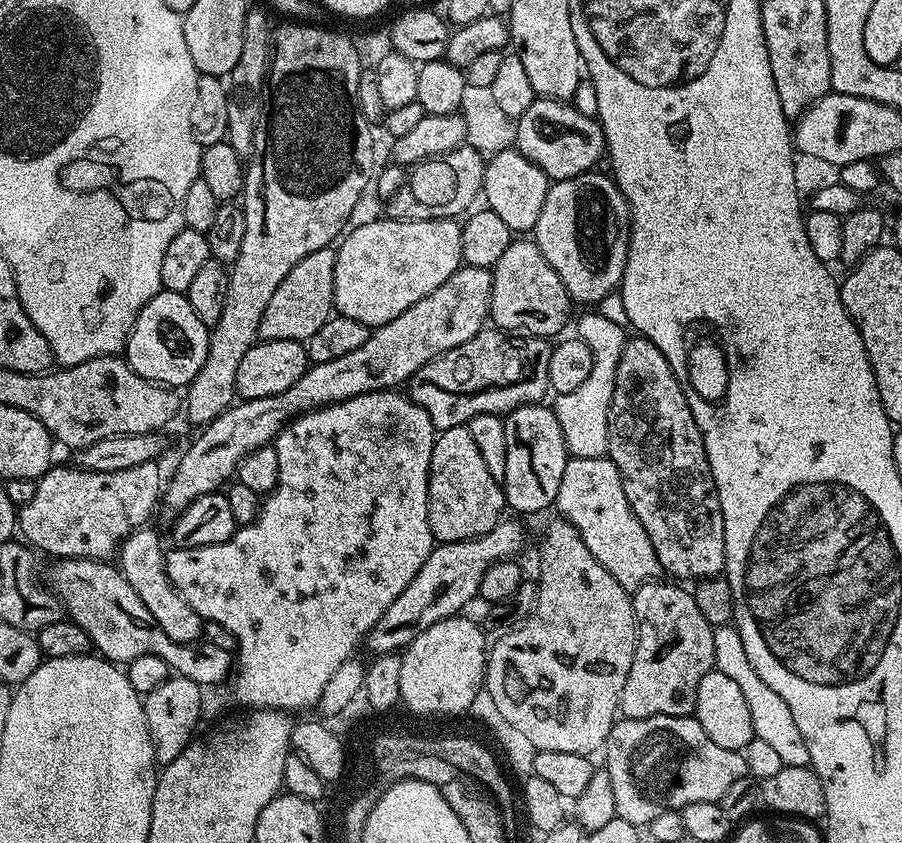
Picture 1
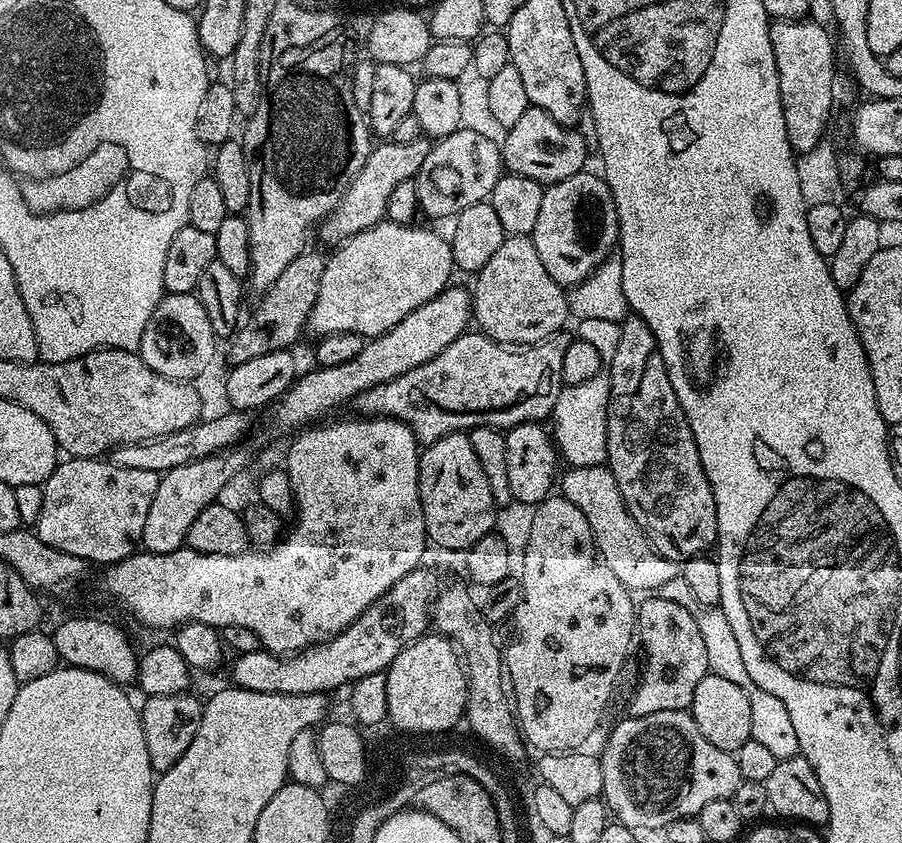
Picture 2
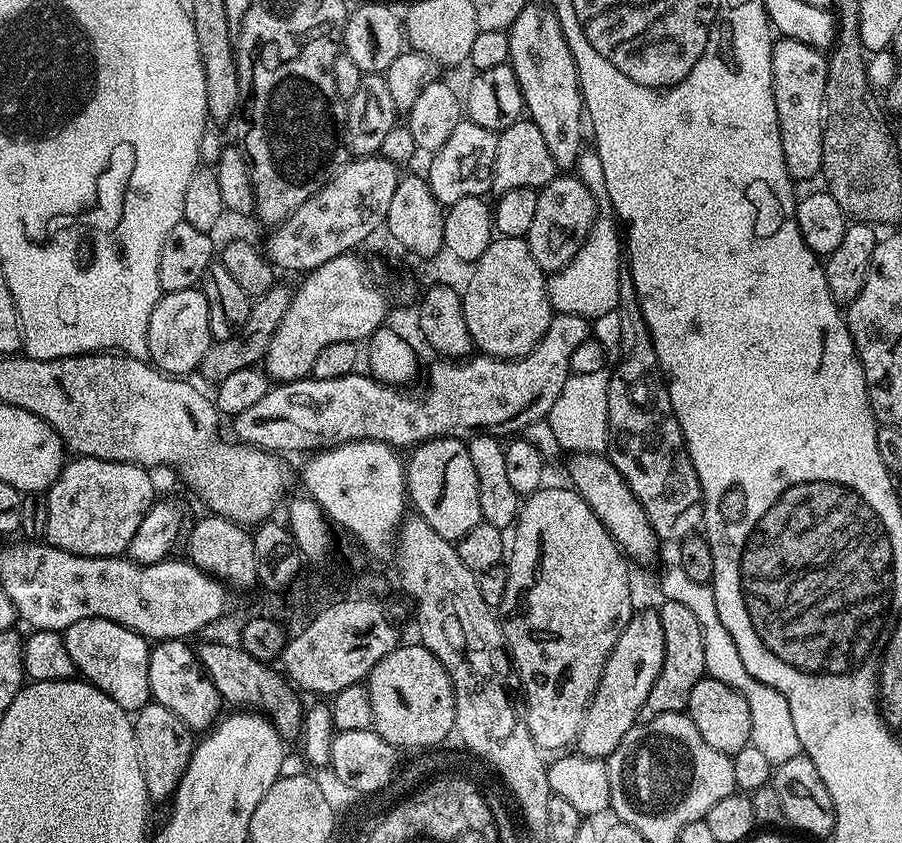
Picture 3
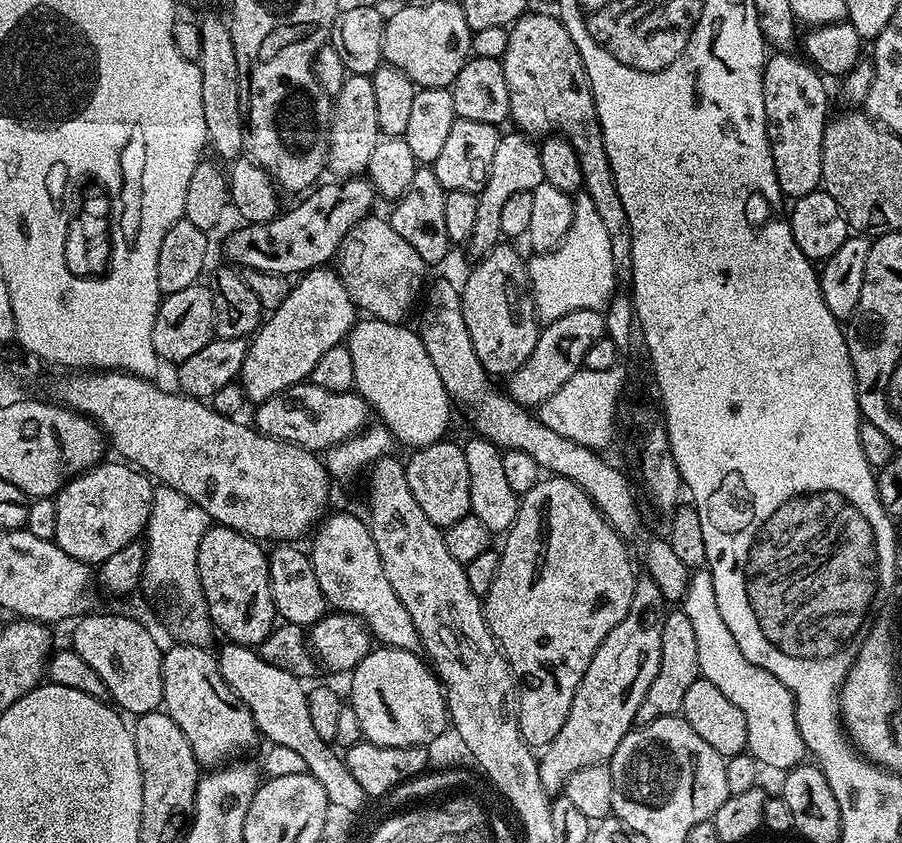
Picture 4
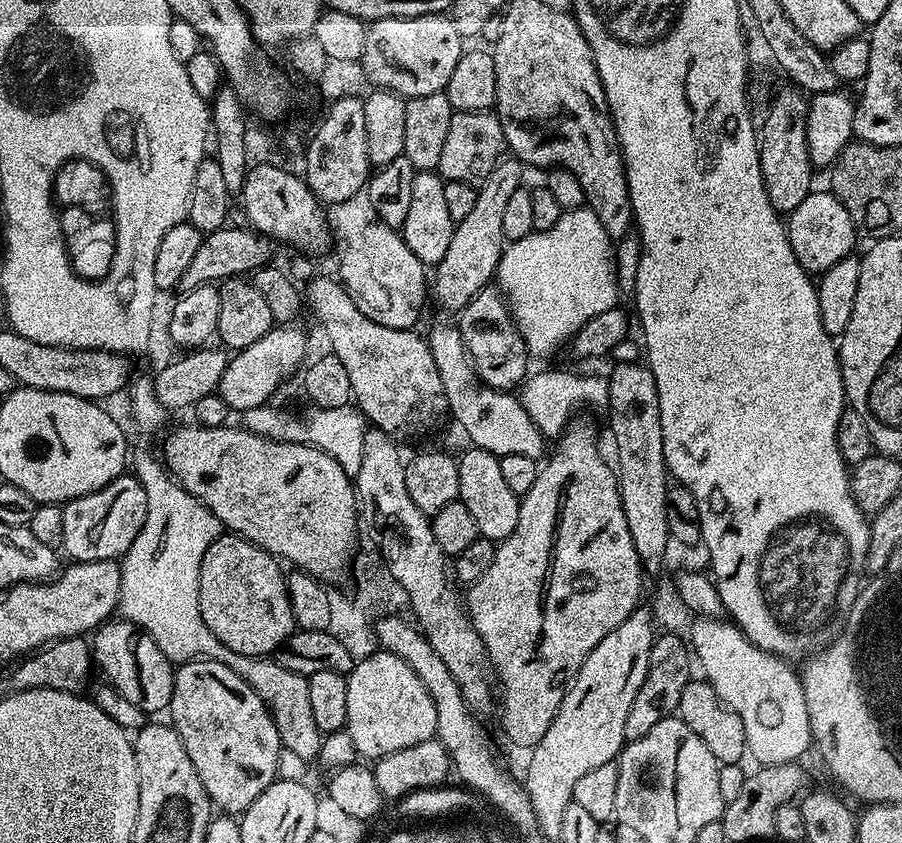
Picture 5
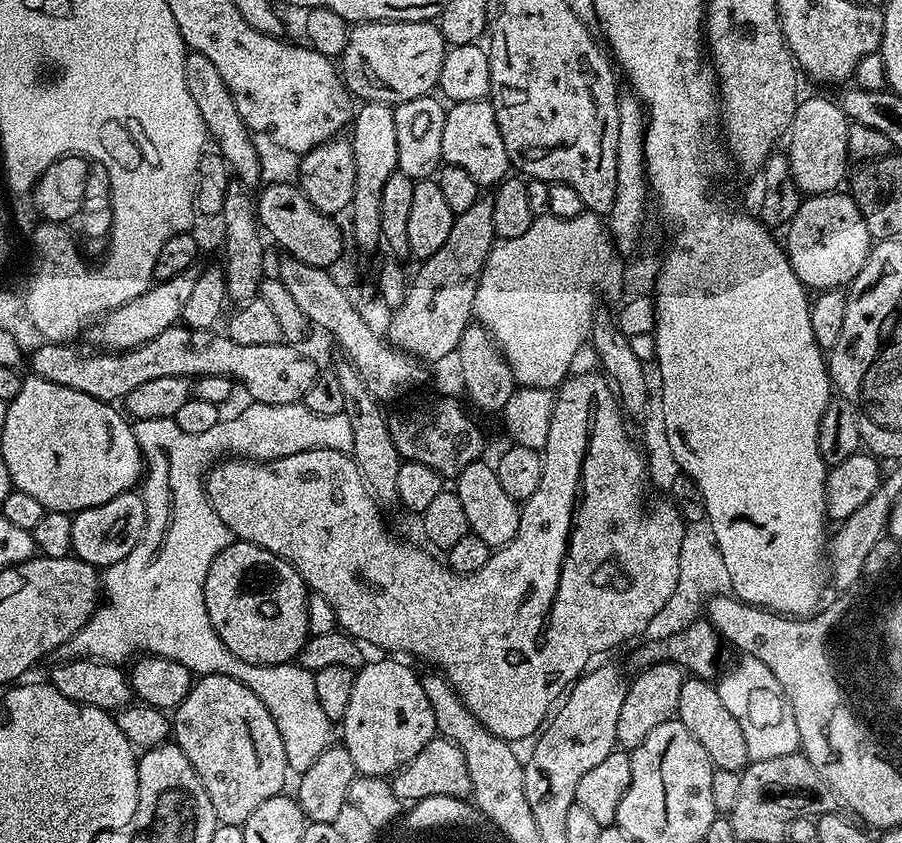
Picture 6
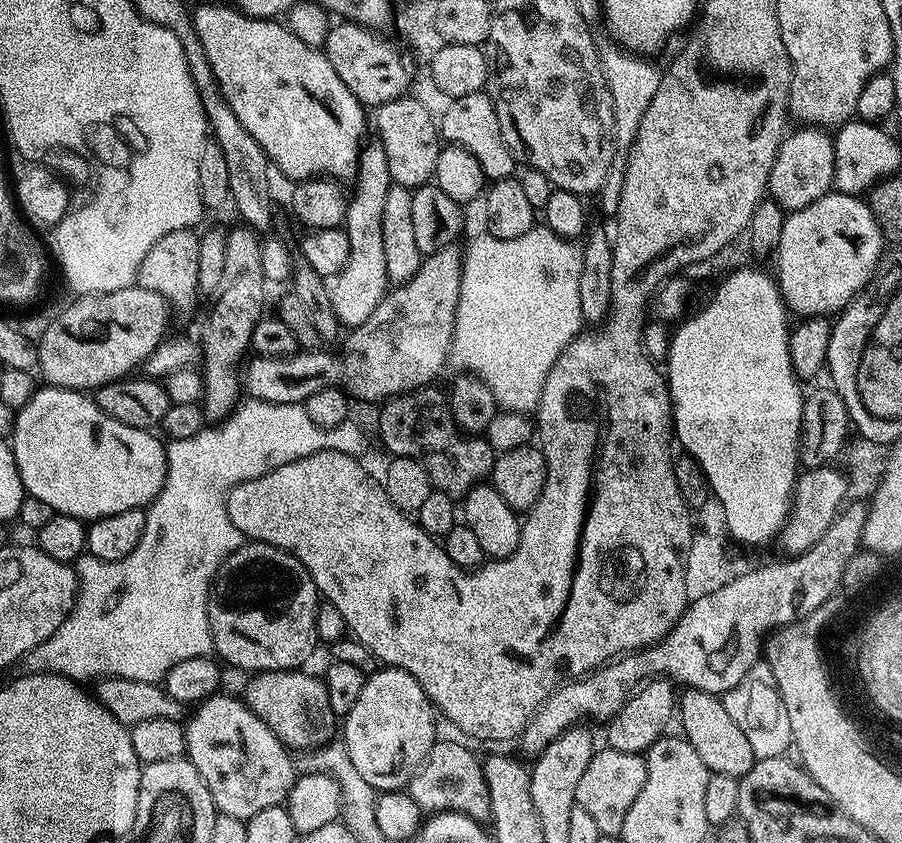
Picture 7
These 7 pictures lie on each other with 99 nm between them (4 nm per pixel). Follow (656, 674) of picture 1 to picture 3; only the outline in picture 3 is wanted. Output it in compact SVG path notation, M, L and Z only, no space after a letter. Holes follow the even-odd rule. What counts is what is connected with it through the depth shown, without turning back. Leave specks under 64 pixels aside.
M664 600L661 605L659 605L658 611L662 618L664 661L662 670L640 711L639 719L641 721L653 720L662 714L671 712L684 712L688 706L690 690L694 690L694 682L704 679L706 675L702 626L698 626L698 618L694 618L694 610L682 606L682 602L677 600Z

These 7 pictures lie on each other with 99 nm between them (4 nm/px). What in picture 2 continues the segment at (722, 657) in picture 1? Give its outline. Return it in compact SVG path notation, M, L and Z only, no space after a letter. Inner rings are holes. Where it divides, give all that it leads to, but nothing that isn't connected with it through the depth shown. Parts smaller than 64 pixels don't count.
M681 576L671 579L670 582L663 583L658 594L670 602L678 602L683 608L690 610L695 615L698 622L698 631L702 633L702 642L706 645L709 673L718 678L726 678L729 682L735 682L737 686L742 686L742 690L746 690L746 698L750 698L750 730L752 731L752 739L758 741L760 745L766 746L766 750L770 750L770 754L774 754L777 761L788 760L791 756L797 755L800 750L798 734L794 731L794 725L790 722L790 714L786 714L786 706L782 706L782 702L778 702L778 698L774 698L774 694L762 690L762 686L758 686L754 682L754 678L750 678L750 674L746 674L746 665L742 663L742 653L738 650L738 641L735 640L734 634L730 630L730 622L726 622L724 611L718 606L715 608L702 608L694 598L694 594L690 594L690 586L686 583L686 578Z

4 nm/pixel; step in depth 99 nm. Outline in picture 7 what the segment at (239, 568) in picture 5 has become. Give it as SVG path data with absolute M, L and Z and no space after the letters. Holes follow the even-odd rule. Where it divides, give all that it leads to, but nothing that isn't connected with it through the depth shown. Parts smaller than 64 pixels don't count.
M246 542L224 560L208 589L215 655L247 674L299 669L318 648L317 607L316 584L296 556L269 544Z

